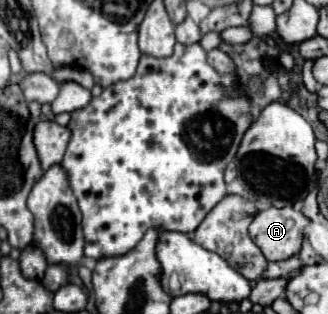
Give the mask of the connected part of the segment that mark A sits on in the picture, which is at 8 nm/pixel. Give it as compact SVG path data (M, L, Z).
M267 208L259 212L251 226L249 236L261 248L267 260L287 260L299 254L303 244L303 230L309 218L303 212L287 208Z

